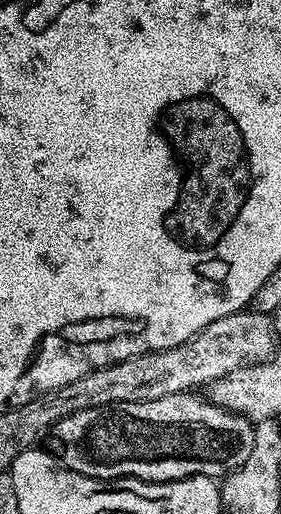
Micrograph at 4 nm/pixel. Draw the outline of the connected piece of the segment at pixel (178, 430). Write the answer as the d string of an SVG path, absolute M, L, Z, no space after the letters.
M188 391L141 403L117 403L77 411L52 427L50 452L65 467L101 481L116 481L119 477L135 477L139 481L222 478L249 459L255 425L242 413L232 413L199 395Z

